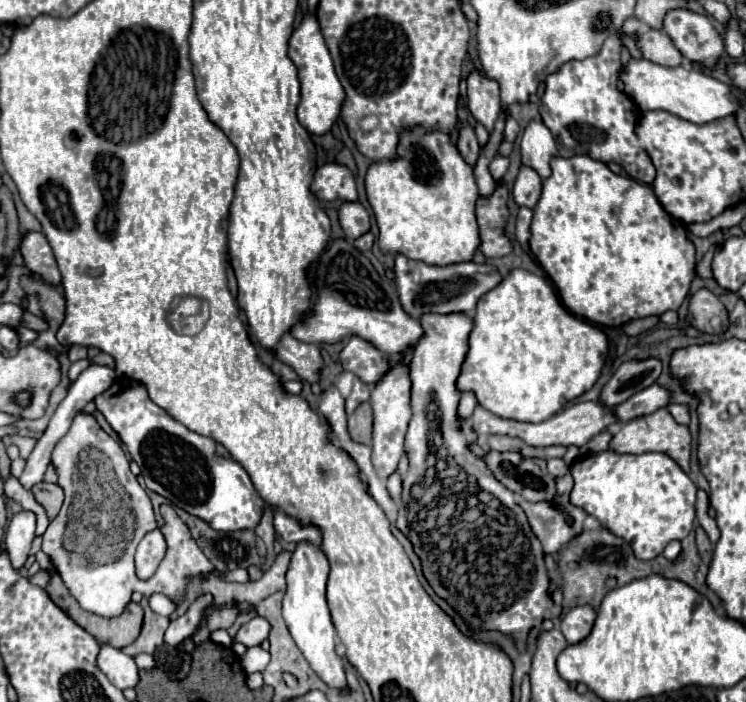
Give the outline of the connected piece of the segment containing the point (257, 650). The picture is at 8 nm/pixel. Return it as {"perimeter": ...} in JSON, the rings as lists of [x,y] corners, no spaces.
{"perimeter":[[[248,647],[248,651],[240,657],[242,667],[246,673],[256,673],[256,671],[264,671],[266,665],[270,663],[270,653],[266,649],[258,647]]]}

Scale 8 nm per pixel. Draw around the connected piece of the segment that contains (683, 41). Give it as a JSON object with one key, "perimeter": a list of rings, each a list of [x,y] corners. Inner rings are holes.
{"perimeter":[[[672,9],[664,15],[662,27],[678,51],[690,61],[710,67],[724,53],[722,35],[706,15],[688,9]]]}

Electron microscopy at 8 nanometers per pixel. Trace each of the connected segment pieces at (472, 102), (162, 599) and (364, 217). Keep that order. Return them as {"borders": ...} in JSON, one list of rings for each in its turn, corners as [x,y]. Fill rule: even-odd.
{"borders":[[[[478,71],[468,77],[468,109],[488,133],[494,131],[494,123],[500,115],[500,89],[498,83],[480,75]]],[[[154,593],[154,595],[150,595],[150,597],[148,597],[148,601],[150,601],[152,611],[154,611],[154,613],[158,613],[158,615],[168,617],[168,615],[174,611],[174,603],[172,603],[166,595],[162,595],[162,593]]],[[[344,203],[340,207],[340,225],[350,241],[370,231],[370,217],[360,203]]]]}

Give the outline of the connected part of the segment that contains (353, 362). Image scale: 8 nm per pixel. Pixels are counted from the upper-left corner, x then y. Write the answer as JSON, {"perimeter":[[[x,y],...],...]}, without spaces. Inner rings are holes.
{"perimeter":[[[352,337],[344,345],[340,363],[344,371],[352,371],[366,385],[376,385],[382,375],[392,369],[390,361],[386,361],[386,355],[360,337]]]}

